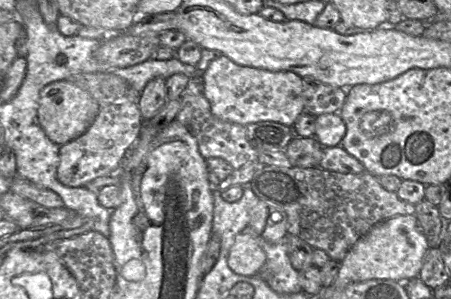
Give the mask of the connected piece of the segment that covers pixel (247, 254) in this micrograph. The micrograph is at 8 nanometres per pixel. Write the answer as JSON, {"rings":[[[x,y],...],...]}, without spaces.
{"rings":[[[239,233],[230,248],[228,266],[233,272],[244,276],[258,274],[266,262],[266,254],[261,247],[258,235]]]}

